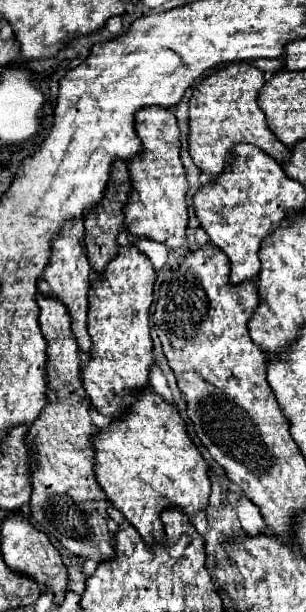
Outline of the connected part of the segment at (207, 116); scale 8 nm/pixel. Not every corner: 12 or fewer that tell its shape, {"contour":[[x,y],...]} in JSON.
{"contour":[[232,63],[190,97],[188,151],[218,177],[252,143],[280,165],[290,149],[256,97],[264,73]]}

